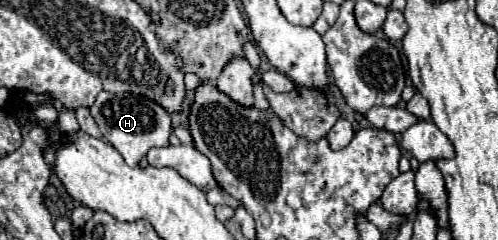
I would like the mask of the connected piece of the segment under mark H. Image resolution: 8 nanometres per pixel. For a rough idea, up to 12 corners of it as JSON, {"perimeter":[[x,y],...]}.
{"perimeter":[[100,92],[102,136],[138,166],[168,146],[170,114],[136,94]]}

